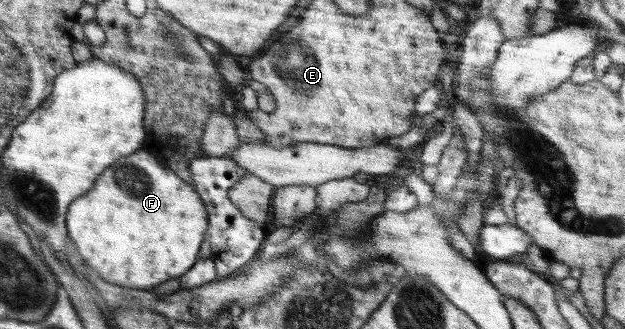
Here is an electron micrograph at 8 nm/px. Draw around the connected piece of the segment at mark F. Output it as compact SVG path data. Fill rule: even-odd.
M141 148L108 166L108 170L104 170L104 174L94 182L92 190L71 202L65 220L67 233L85 265L94 268L106 282L142 290L152 290L156 284L188 272L199 259L198 252L208 224L208 211L194 186L186 184L172 170L162 166L155 156Z

